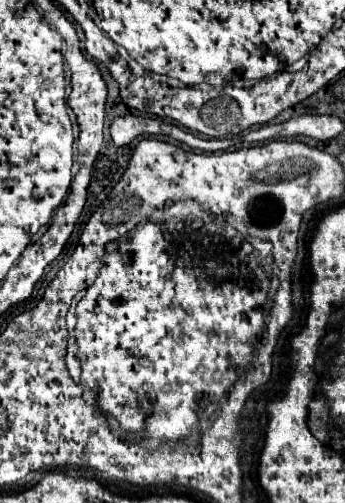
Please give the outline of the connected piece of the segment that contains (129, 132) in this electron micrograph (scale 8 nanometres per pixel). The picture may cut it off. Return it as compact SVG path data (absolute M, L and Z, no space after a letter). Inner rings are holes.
M133 114L117 116L109 126L109 134L111 134L113 144L115 146L129 144L133 138L137 138L141 134L143 124L145 124L143 116L133 116Z

